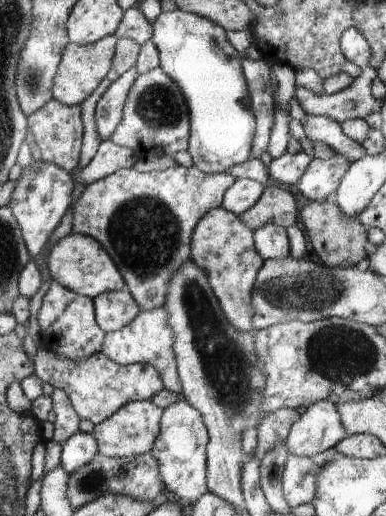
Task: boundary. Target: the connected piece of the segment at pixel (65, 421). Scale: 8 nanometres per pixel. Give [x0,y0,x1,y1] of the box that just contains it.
[51,389,82,445]

